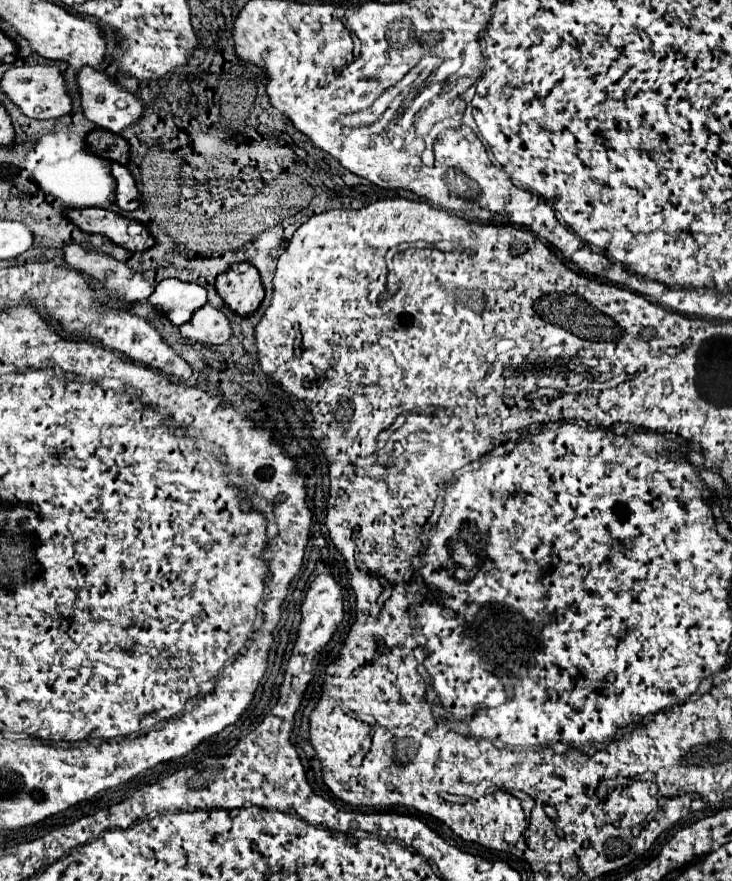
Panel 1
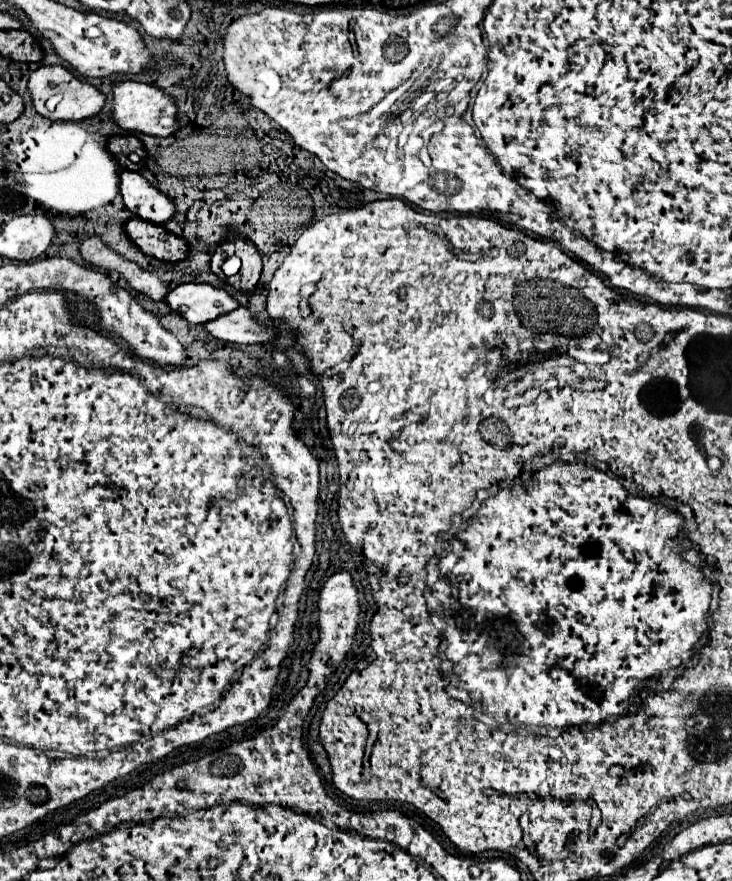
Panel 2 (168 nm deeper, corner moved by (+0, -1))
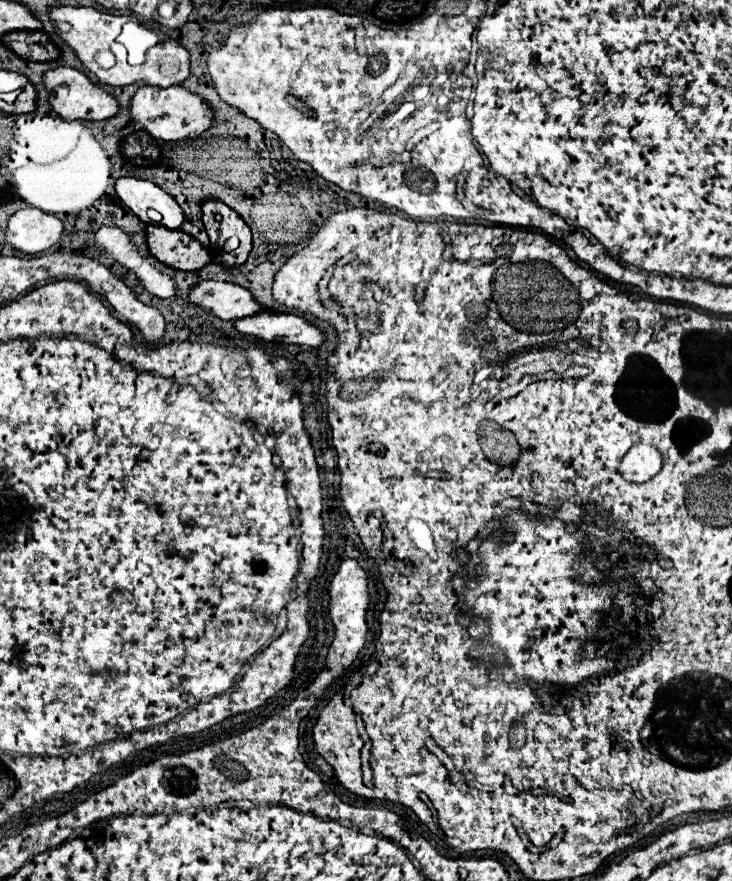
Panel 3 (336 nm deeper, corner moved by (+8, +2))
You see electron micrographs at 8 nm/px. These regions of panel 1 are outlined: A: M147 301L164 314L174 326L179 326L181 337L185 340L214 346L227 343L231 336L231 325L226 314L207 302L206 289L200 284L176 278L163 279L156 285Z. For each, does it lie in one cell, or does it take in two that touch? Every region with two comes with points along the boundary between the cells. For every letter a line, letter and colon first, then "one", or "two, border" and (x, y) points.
A: two, border (207, 302), (200, 306), (186, 322), (178, 325)

